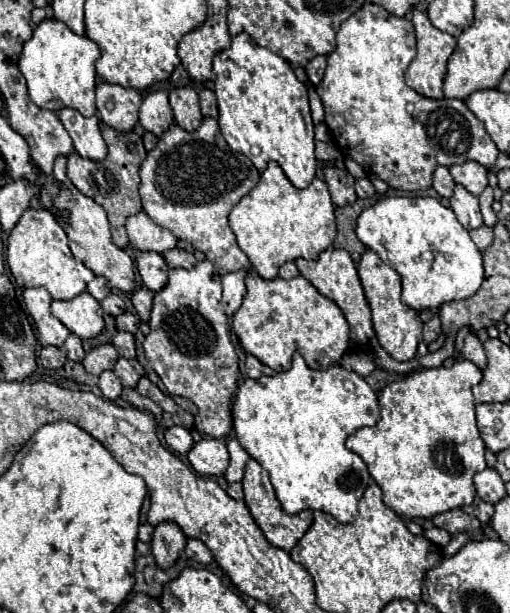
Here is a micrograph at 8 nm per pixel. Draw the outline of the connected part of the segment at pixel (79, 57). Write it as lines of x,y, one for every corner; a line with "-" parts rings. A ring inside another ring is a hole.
44,19
36,29
32,39
24,43
20,53
18,69
26,77
30,99
50,111
60,111
62,107
72,107
82,115
92,117
96,113
96,69
94,63
100,57
98,45
86,35
76,35
58,19

